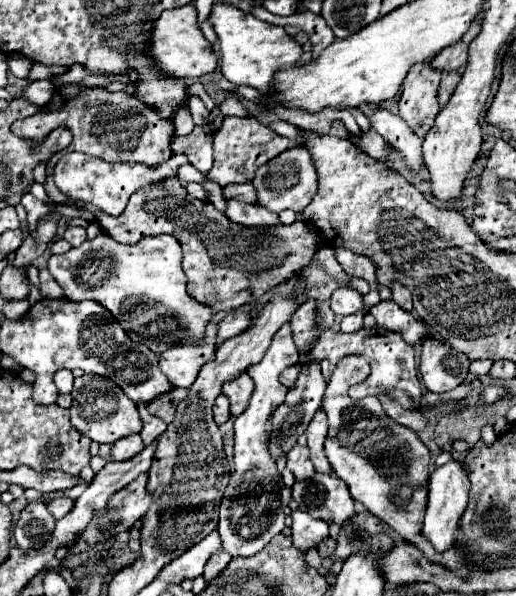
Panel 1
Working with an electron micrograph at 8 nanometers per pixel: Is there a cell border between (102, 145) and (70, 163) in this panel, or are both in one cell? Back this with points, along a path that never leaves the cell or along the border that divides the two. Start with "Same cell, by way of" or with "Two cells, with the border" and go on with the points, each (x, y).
Two cells, with the border (65, 154), (68, 154), (69, 152), (82, 152), (100, 158), (101, 160), (105, 160), (105, 162), (129, 162)

